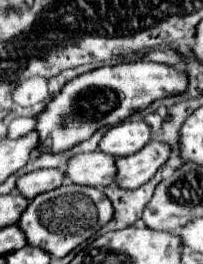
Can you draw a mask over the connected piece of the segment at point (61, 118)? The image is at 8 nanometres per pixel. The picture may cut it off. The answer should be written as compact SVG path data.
M151 61L105 65L71 79L37 115L33 129L39 133L39 145L43 141L43 153L65 153L87 141L101 127L113 127L125 121L131 113L151 105L155 99L181 95L185 89L185 73L171 65Z

